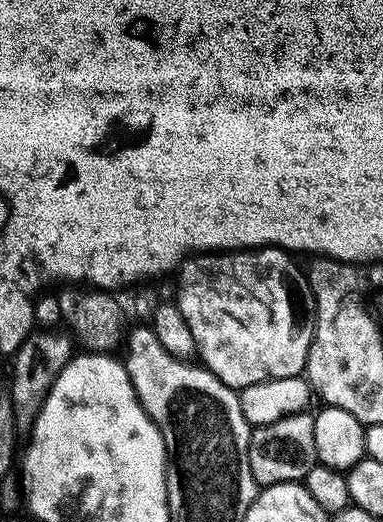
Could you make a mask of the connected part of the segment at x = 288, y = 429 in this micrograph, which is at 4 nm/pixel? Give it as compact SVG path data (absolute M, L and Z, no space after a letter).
M308 413L287 415L272 424L252 427L248 436L248 460L257 488L301 482L318 463L314 449L313 416Z

